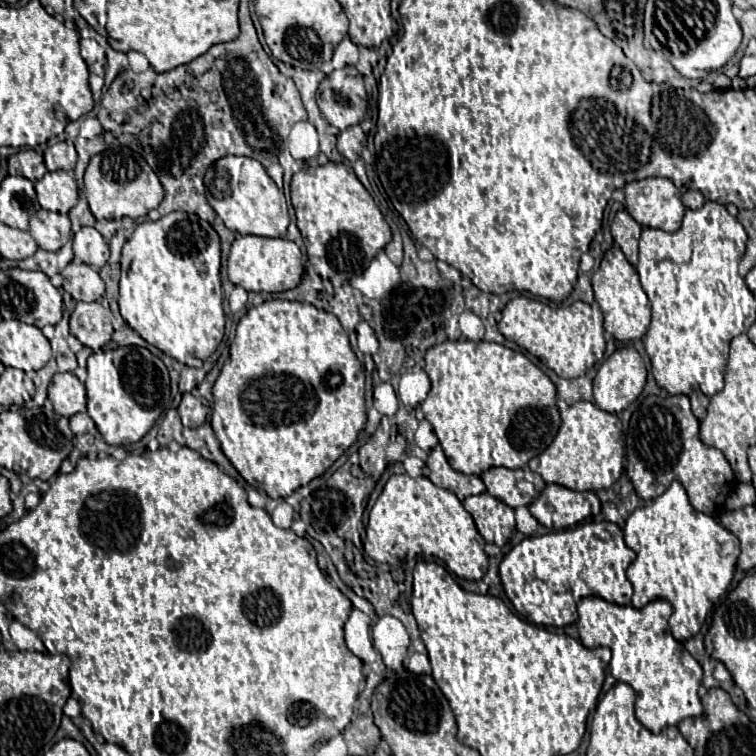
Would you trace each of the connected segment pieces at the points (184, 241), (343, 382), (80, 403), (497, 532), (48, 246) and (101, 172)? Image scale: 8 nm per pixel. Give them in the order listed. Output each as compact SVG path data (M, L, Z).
M182 211L168 213L168 215L164 215L164 217L158 219L158 221L146 221L146 223L140 223L140 225L134 229L132 237L126 241L126 245L122 248L120 266L118 305L120 314L124 317L124 321L126 321L142 339L146 339L150 345L158 347L162 353L174 357L178 363L188 365L188 367L202 367L202 363L204 363L204 361L216 351L216 347L220 345L225 330L225 314L224 311L222 311L222 287L220 287L220 237L218 237L218 233L216 233L208 223L202 225L200 219L194 217L194 215L190 215L190 213L182 213Z
M272 299L272 301L264 301L260 305L254 305L252 309L246 311L246 315L238 323L236 337L230 345L230 363L222 365L222 371L214 383L212 393L214 393L214 409L212 409L212 423L210 425L212 425L212 429L220 441L224 455L230 459L230 463L236 467L236 471L250 485L252 485L252 481L258 483L268 493L268 497L272 497L272 499L284 499L284 497L292 495L298 487L304 487L312 479L320 477L358 439L358 433L366 425L364 369L362 369L362 363L358 361L358 357L354 355L350 343L348 343L346 331L342 329L340 321L332 313L326 313L324 309L316 309L314 305L306 305L300 301Z
M56 373L48 387L48 399L54 405L54 413L62 417L86 413L86 387L74 373Z
M488 493L466 497L464 507L472 515L486 543L496 543L498 547L504 547L510 541L516 529L514 509L510 509L508 505Z
M40 209L30 219L30 235L34 237L34 241L38 243L40 249L58 251L64 243L68 243L72 239L70 219L68 219L68 215Z
M114 147L98 153L90 159L84 173L84 195L88 199L92 215L102 219L138 219L146 217L150 209L156 209L164 197L164 189L156 173L148 167L144 157L130 147Z

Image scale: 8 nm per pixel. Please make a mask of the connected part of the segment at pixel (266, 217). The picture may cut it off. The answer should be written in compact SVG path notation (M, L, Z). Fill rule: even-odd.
M222 157L214 163L214 181L210 181L210 201L212 209L224 221L230 231L238 231L240 235L262 235L262 237L282 237L288 227L288 205L284 193L276 187L276 183L268 177L266 169L252 157Z

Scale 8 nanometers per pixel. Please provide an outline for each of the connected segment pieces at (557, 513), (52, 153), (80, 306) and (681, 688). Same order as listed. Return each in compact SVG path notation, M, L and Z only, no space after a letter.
M546 485L538 501L534 501L528 511L548 529L558 531L564 527L574 527L600 513L600 499L592 491L572 491L562 485Z
M71 140L58 142L46 149L44 162L50 172L64 170L70 172L77 162L77 152Z
M104 299L76 301L76 309L70 315L70 333L92 351L102 351L114 333L113 315Z
M584 597L578 603L578 633L588 649L608 647L612 651L610 673L616 681L630 685L636 691L636 717L652 733L664 727L678 725L686 717L704 713L698 687L702 683L702 667L678 643L668 627L672 605L664 599L652 601L642 609L620 607L600 597Z

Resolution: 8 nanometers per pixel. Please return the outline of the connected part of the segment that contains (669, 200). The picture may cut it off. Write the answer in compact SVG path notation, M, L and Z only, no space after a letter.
M648 177L632 181L624 187L624 207L642 225L662 231L678 231L686 207L682 205L680 191L670 179Z

